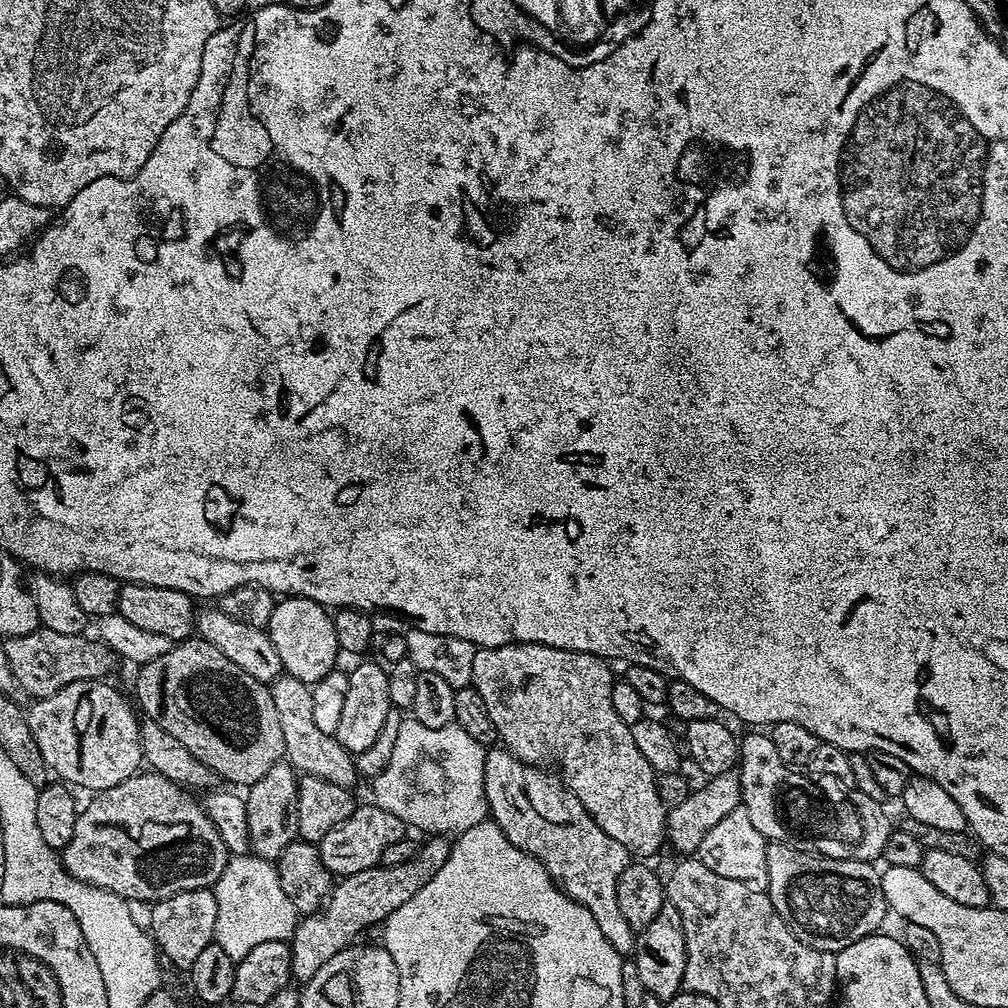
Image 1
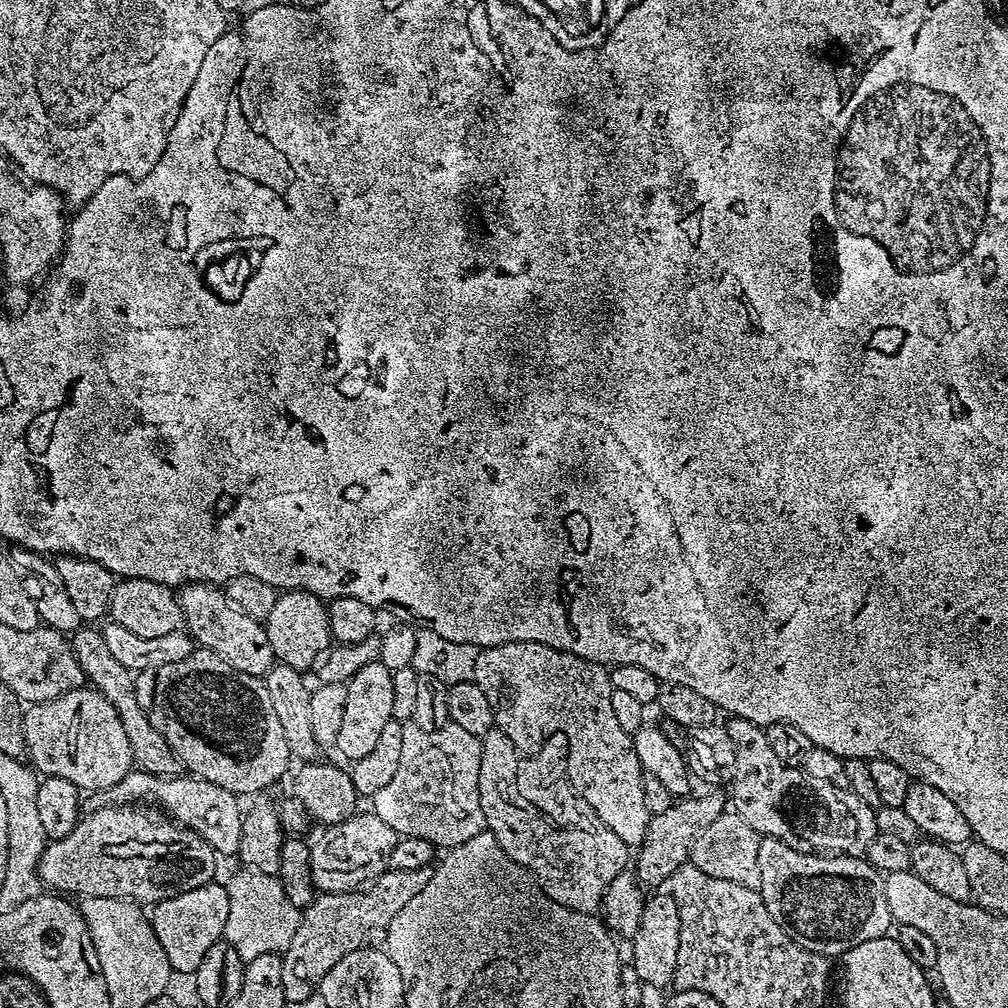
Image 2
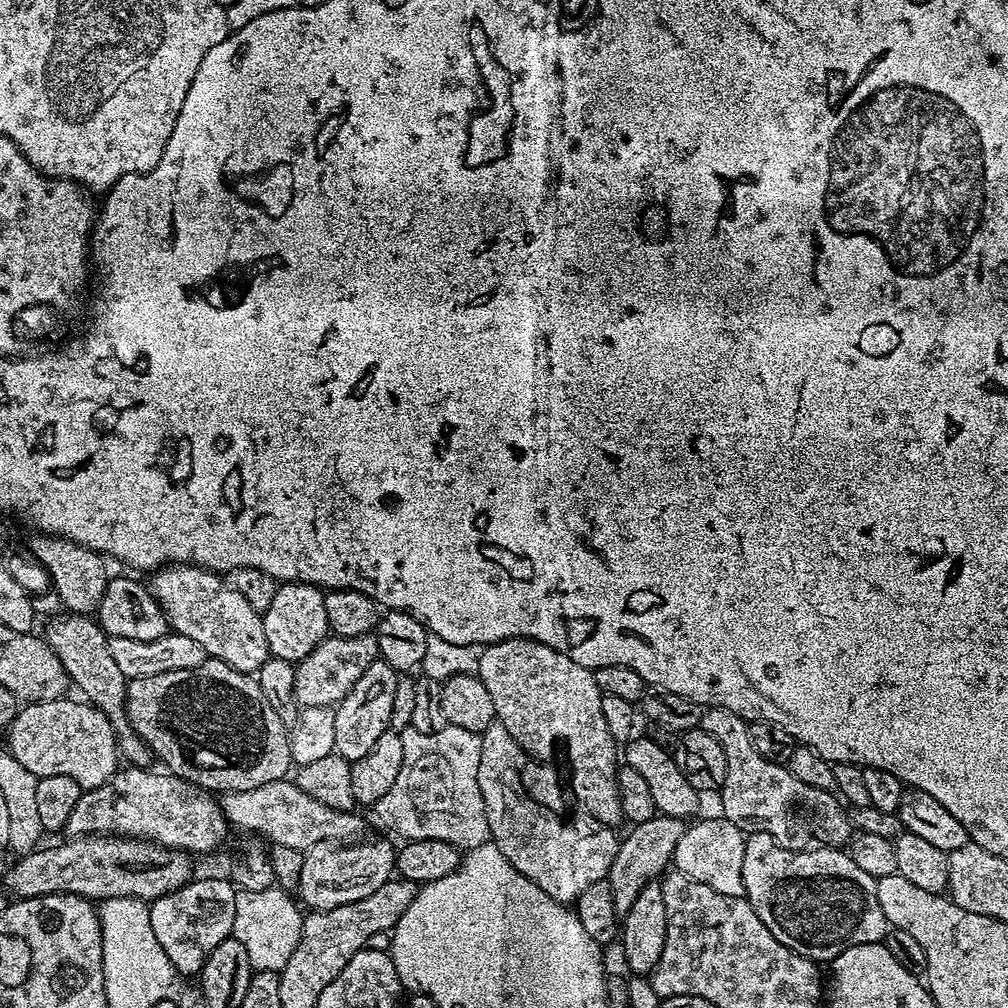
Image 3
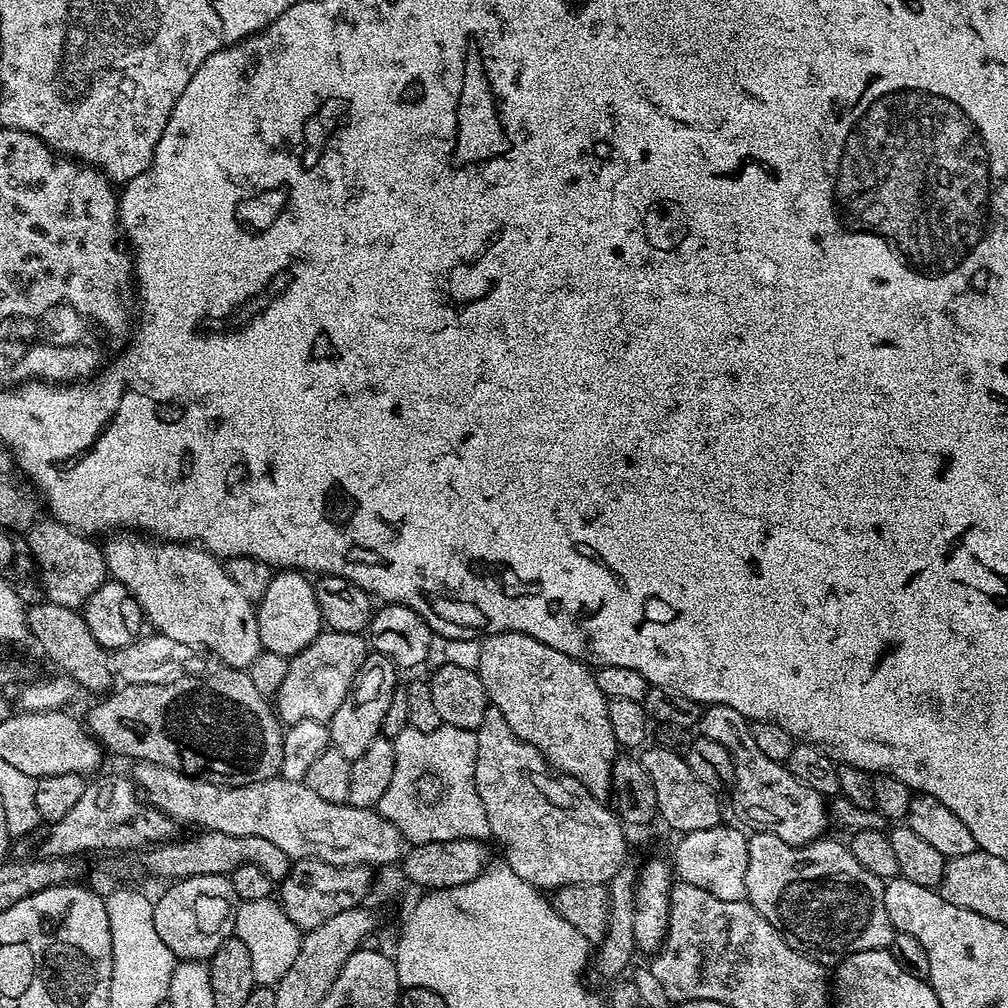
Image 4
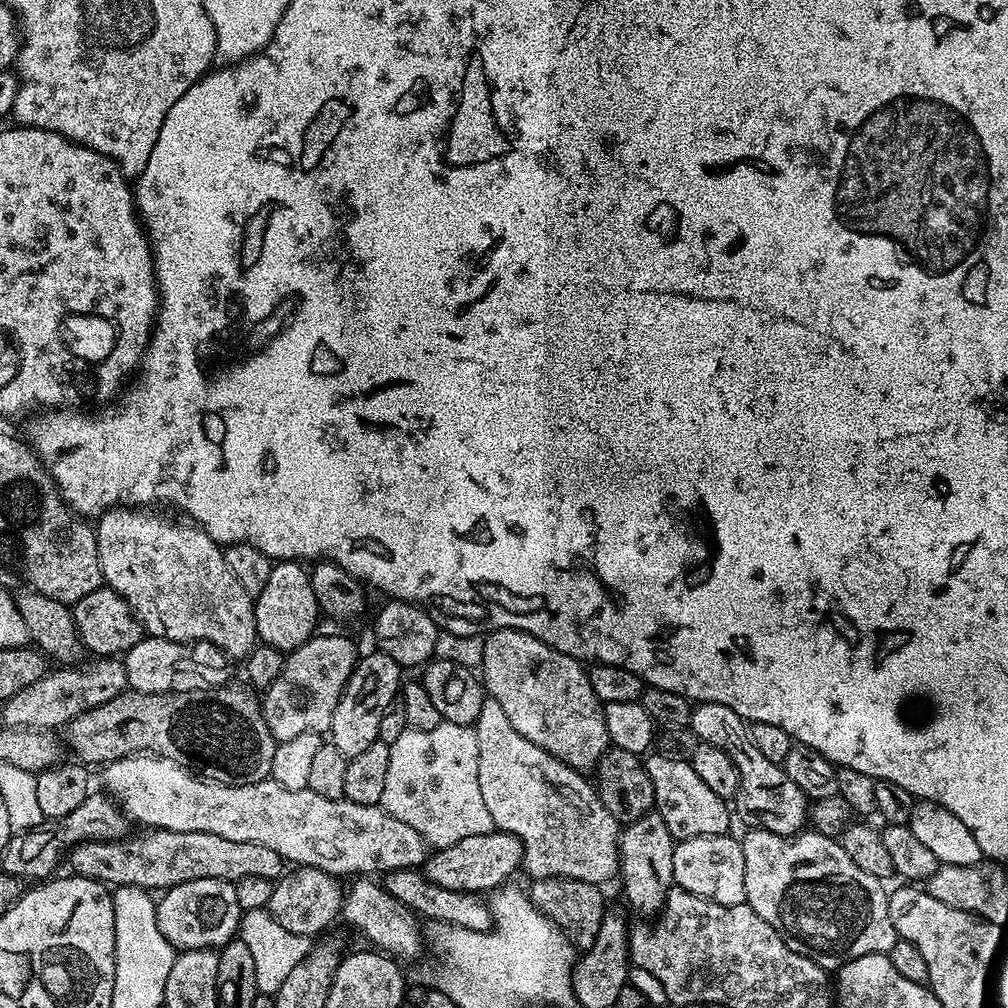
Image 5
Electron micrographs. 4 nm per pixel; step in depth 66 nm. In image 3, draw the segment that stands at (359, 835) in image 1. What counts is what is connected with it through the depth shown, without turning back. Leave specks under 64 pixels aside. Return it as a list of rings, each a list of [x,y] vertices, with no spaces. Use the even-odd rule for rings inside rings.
[[[368,840],[363,842],[344,842],[337,846],[332,842],[316,844],[303,853],[304,861],[300,867],[299,903],[305,909],[321,912],[334,906],[344,906],[350,902],[358,902],[358,898],[366,898],[366,894],[374,894],[376,885],[384,883],[393,875],[396,867],[396,848],[388,840]]]

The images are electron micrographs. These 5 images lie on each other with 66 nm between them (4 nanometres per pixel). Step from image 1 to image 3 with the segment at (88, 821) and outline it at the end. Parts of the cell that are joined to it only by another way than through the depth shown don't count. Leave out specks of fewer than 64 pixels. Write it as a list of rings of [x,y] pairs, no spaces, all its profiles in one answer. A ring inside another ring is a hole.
[[[97,834],[64,838],[61,844],[56,844],[53,848],[44,847],[37,847],[35,852],[28,852],[19,857],[15,861],[17,864],[9,863],[7,865],[9,868],[8,873],[4,876],[4,884],[13,892],[13,897],[21,900],[35,900],[37,898],[56,898],[63,894],[68,898],[81,896],[84,900],[99,902],[119,896],[129,896],[135,900],[151,902],[192,883],[197,875],[196,868],[192,865],[193,853],[182,852],[178,848],[164,848],[160,844],[146,840]]]

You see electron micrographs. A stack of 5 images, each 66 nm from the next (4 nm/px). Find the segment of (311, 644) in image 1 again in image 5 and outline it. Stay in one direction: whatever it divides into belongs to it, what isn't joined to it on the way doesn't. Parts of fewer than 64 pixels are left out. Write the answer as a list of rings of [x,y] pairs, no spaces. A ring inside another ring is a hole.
[[[276,562],[270,570],[266,586],[254,598],[256,634],[263,643],[285,654],[306,643],[317,631],[316,616],[321,615],[314,598],[314,586],[309,569],[300,562]]]

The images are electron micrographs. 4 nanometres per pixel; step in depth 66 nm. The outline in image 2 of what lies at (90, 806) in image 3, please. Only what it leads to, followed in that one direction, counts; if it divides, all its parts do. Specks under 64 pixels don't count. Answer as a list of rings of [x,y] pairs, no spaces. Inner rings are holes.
[[[129,770],[117,784],[99,793],[98,800],[104,806],[137,802],[159,806],[163,813],[177,825],[201,836],[204,843],[212,847],[221,857],[235,857],[239,853],[242,842],[242,822],[245,818],[245,813],[240,812],[241,801],[236,793],[222,790],[212,782],[198,780],[188,774],[155,776],[149,772]]]

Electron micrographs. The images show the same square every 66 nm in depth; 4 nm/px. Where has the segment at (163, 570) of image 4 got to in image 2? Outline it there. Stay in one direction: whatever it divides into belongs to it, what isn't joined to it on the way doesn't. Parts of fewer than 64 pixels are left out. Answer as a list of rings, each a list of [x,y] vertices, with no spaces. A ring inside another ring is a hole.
[[[210,584],[183,585],[178,592],[178,607],[183,627],[193,641],[199,647],[218,654],[218,658],[239,672],[241,677],[262,678],[277,663],[263,623],[242,614],[242,610],[235,608],[219,587]]]

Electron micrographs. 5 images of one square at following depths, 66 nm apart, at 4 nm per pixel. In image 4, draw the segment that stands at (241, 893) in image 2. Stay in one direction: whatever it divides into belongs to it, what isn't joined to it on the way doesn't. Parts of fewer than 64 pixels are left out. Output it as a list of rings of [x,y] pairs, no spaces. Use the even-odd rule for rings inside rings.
[[[275,899],[246,900],[236,909],[235,936],[246,942],[246,950],[250,950],[252,972],[256,975],[257,985],[275,986],[294,966],[294,958],[298,958],[298,950],[302,939],[302,929],[294,926],[284,912],[284,907]]]

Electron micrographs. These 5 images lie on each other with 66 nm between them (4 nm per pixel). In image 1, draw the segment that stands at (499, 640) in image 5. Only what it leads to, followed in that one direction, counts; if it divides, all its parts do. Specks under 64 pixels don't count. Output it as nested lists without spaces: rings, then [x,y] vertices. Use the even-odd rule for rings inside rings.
[[[515,643],[497,648],[477,648],[474,654],[474,674],[472,675],[471,687],[475,688],[478,694],[482,694],[482,702],[486,702],[486,710],[490,710],[490,719],[494,721],[499,743],[503,747],[507,748],[518,759],[523,760],[525,764],[539,765],[544,762],[540,760],[548,760],[553,756],[560,763],[558,772],[565,786],[576,795],[578,802],[582,802],[582,806],[586,806],[590,818],[594,818],[594,822],[598,822],[598,826],[602,826],[602,830],[606,830],[606,834],[610,834],[610,838],[614,838],[614,842],[622,842],[622,846],[626,846],[626,850],[633,857],[648,858],[644,856],[652,856],[660,847],[665,847],[668,814],[666,805],[658,794],[658,786],[656,785],[658,773],[652,769],[650,762],[646,762],[646,758],[642,758],[642,750],[638,750],[638,746],[634,746],[634,734],[629,724],[622,722],[622,718],[618,718],[618,714],[614,714],[614,701],[610,699],[614,675],[612,676],[608,667],[610,664],[607,659],[594,654],[551,648],[545,644]]]

